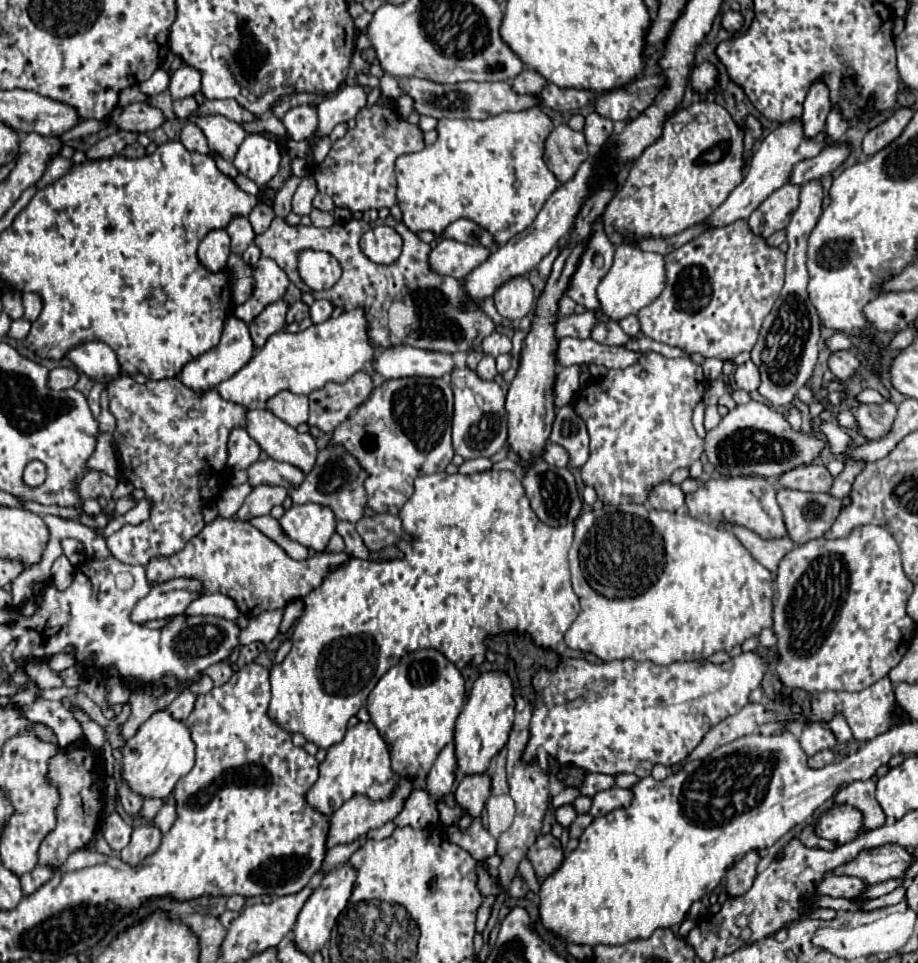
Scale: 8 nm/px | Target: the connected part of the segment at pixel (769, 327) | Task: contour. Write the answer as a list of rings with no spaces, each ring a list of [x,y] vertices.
[[[808,181],[800,189],[800,205],[792,215],[790,225],[786,227],[788,233],[788,253],[786,253],[786,283],[776,299],[772,311],[766,315],[764,325],[760,329],[758,343],[752,349],[752,361],[760,369],[762,383],[758,387],[760,395],[764,395],[772,405],[784,407],[790,405],[794,395],[800,387],[812,377],[816,359],[818,359],[818,341],[820,341],[820,327],[822,321],[818,311],[808,301],[808,271],[806,271],[806,241],[812,233],[818,217],[822,215],[822,183]]]

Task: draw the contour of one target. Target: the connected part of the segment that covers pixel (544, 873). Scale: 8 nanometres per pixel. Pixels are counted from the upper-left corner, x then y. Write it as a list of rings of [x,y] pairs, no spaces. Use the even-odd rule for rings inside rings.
[[[548,833],[538,837],[536,843],[528,849],[528,859],[534,865],[538,883],[542,883],[546,877],[550,877],[550,873],[558,871],[558,865],[562,865],[564,849],[560,841]]]

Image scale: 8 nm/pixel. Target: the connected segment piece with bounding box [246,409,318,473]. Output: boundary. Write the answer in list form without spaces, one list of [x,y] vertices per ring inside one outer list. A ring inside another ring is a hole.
[[[250,409],[246,431],[272,459],[290,463],[304,473],[314,469],[318,457],[314,437],[310,433],[298,433],[268,409]]]

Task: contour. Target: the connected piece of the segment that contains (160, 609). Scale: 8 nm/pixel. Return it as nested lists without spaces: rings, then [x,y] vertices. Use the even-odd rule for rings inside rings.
[[[172,579],[160,585],[154,585],[152,591],[140,599],[130,615],[130,619],[138,625],[152,619],[176,617],[186,611],[186,607],[200,597],[202,585],[196,579]]]

